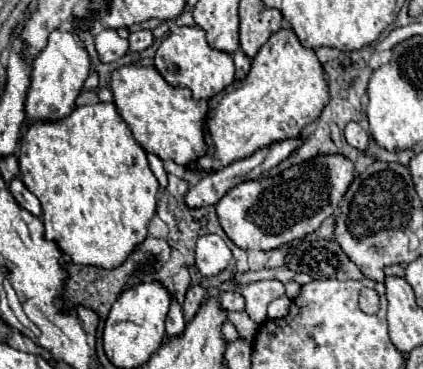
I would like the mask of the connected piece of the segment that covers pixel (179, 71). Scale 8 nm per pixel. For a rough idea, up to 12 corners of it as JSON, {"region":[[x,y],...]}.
{"region":[[180,26],[156,52],[168,84],[210,98],[234,82],[232,56],[198,26]]}

